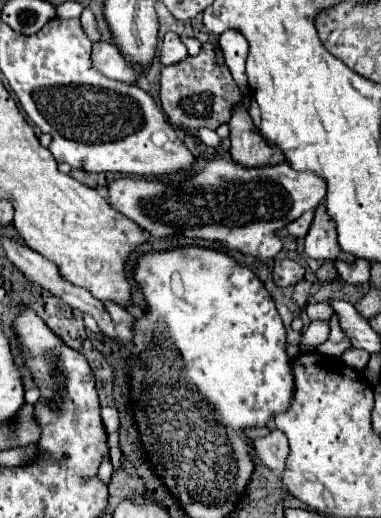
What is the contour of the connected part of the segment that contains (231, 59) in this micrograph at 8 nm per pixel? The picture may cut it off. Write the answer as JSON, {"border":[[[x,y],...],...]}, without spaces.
{"border":[[[226,31],[224,35],[220,35],[218,45],[224,51],[226,65],[230,67],[234,79],[238,81],[240,91],[248,93],[248,83],[246,83],[246,75],[244,75],[244,63],[246,63],[246,55],[249,50],[248,41],[244,41],[244,37],[240,37],[238,31]]]}

